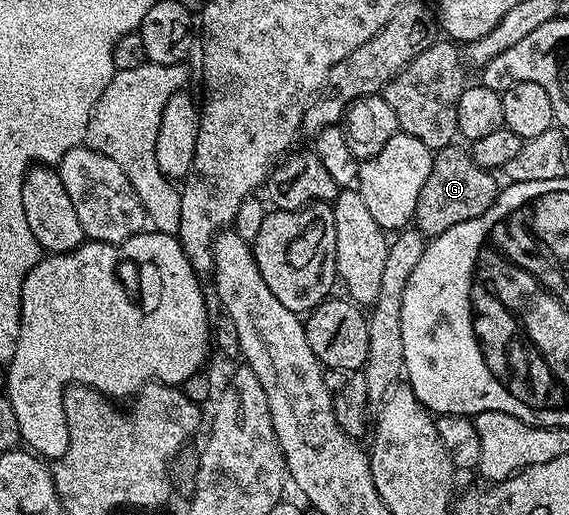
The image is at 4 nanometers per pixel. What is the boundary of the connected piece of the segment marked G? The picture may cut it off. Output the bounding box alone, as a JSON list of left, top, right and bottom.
[413,145,499,240]

